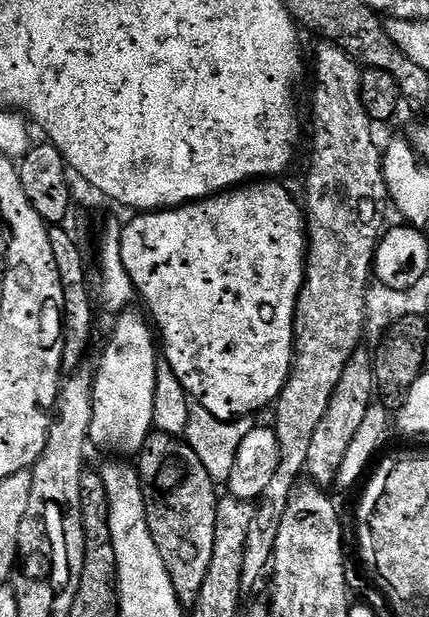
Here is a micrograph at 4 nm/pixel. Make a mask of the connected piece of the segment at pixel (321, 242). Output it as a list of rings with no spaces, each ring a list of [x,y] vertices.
[[[334,42],[320,43],[320,48],[315,52],[315,153],[311,156],[311,173],[307,176],[307,204],[305,200],[305,215],[307,217],[307,266],[303,273],[303,288],[299,291],[299,301],[295,307],[295,360],[291,363],[291,373],[281,390],[279,399],[273,405],[275,421],[273,427],[277,434],[279,443],[279,466],[277,474],[273,474],[273,482],[265,486],[262,496],[267,499],[267,512],[275,512],[279,504],[283,504],[284,498],[291,499],[292,492],[296,491],[300,483],[299,475],[304,475],[307,459],[309,458],[309,442],[313,442],[313,433],[317,431],[317,425],[321,418],[325,418],[325,410],[329,410],[329,398],[333,398],[333,390],[341,382],[341,374],[345,374],[345,366],[356,355],[355,347],[362,340],[365,340],[366,326],[366,292],[368,285],[373,280],[373,269],[375,267],[375,252],[379,248],[379,242],[383,233],[388,227],[387,208],[389,212],[389,197],[387,194],[387,183],[383,177],[383,152],[375,145],[375,136],[371,133],[373,121],[371,115],[365,110],[361,98],[361,78],[363,68],[355,57],[350,56],[339,44]]]

